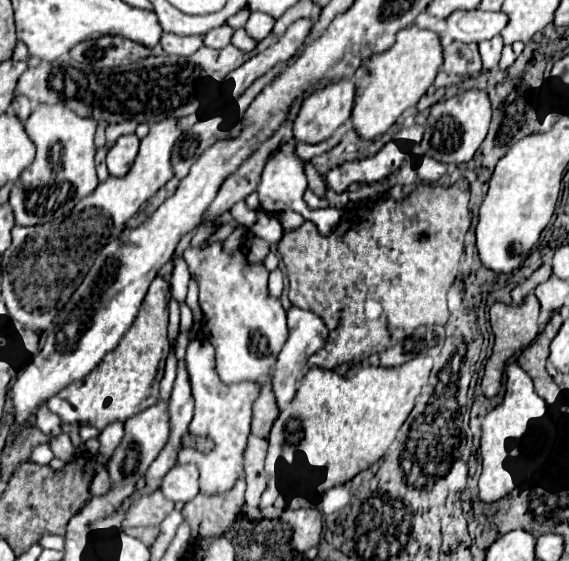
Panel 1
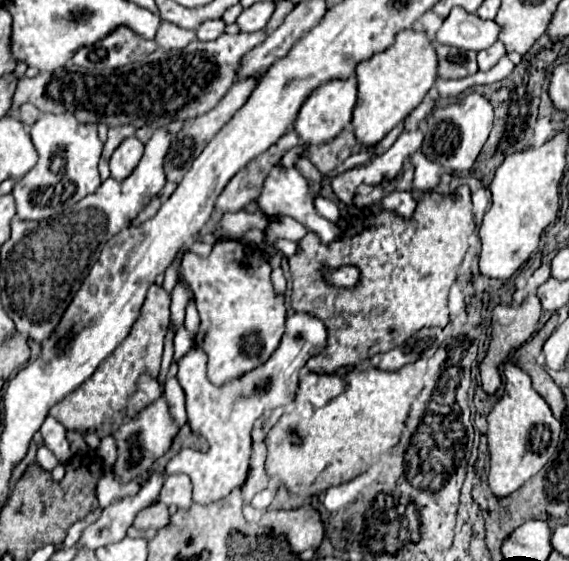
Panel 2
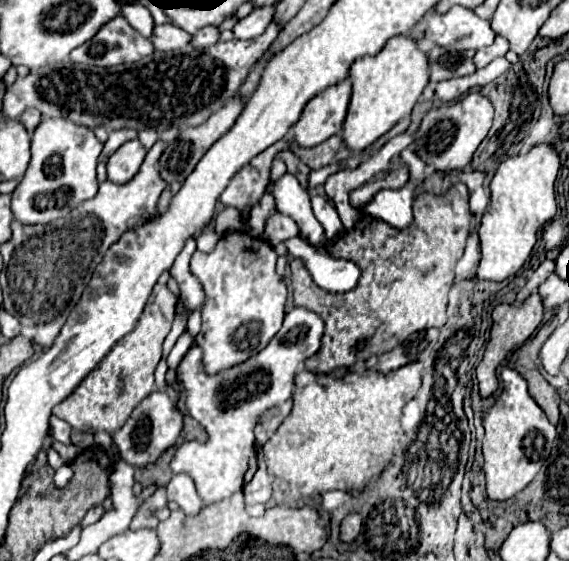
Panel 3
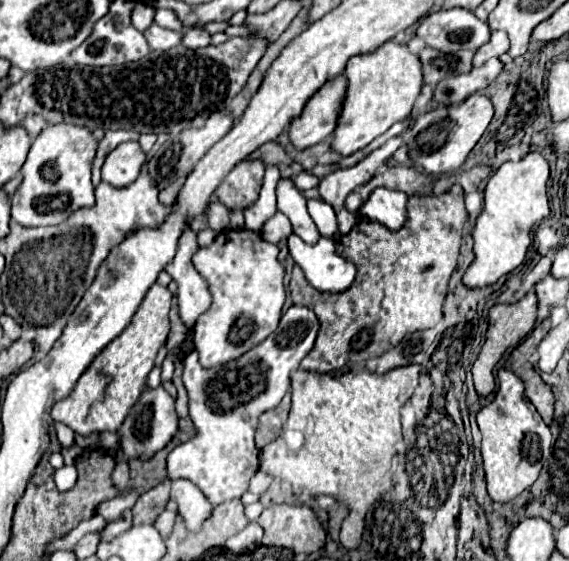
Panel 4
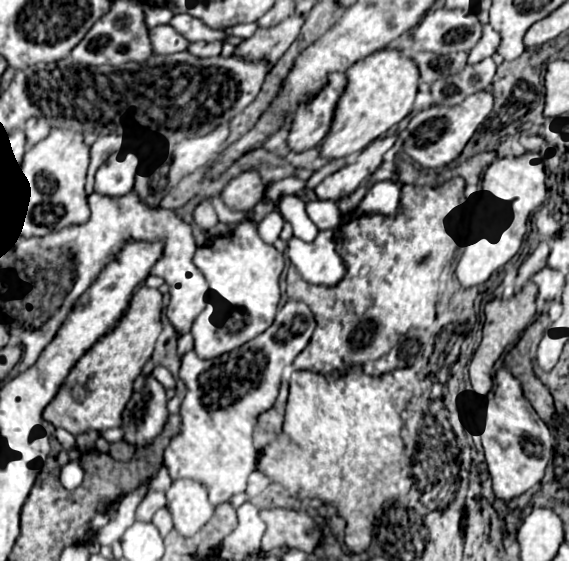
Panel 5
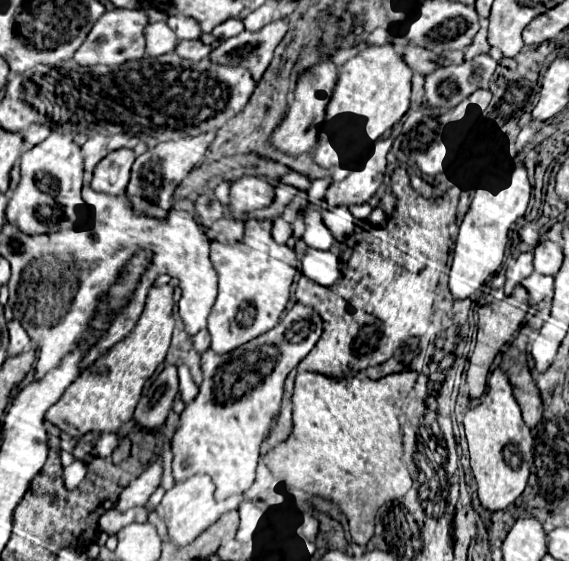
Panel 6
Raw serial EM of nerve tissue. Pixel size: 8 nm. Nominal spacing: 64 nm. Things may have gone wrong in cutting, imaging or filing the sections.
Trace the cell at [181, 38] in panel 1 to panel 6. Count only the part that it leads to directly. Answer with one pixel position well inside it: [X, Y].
[160, 39]

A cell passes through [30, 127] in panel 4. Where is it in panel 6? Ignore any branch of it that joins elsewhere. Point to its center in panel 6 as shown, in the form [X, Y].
[37, 134]

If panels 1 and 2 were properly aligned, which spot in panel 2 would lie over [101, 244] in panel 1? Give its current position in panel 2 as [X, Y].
[100, 242]

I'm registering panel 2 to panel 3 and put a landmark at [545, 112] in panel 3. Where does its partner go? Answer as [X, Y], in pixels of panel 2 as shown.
[543, 116]

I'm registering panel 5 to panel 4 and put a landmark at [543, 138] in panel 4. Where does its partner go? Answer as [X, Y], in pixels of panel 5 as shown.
[543, 130]

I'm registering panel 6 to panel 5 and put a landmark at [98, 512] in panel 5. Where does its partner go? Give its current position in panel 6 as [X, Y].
[92, 512]

